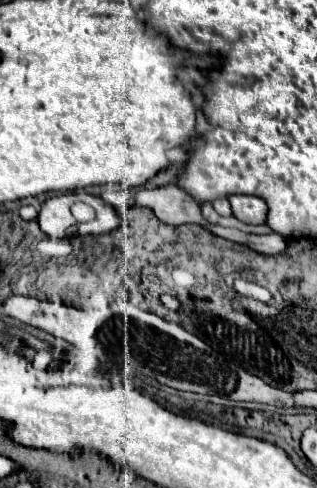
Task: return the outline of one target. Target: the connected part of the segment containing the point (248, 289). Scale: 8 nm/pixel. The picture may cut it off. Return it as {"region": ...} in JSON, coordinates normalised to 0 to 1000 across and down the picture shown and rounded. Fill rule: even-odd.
{"region":[[[744,576],[738,580],[738,592],[751,605],[770,605],[770,609],[795,609],[795,613],[814,613],[814,617],[852,617],[858,605],[820,588],[820,584],[801,584],[801,580],[776,580],[776,576]]]}

